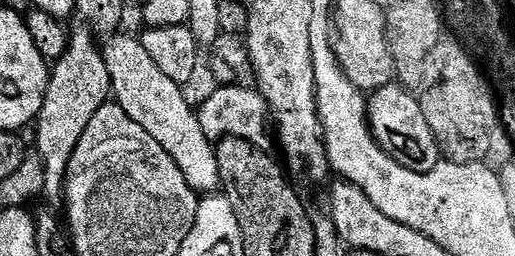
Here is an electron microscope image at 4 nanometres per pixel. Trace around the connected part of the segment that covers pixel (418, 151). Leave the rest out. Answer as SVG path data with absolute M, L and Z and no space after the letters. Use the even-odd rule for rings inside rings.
M397 82L373 92L368 99L368 122L375 141L404 169L426 175L440 162L438 142L428 129L424 109L418 104L418 95Z

